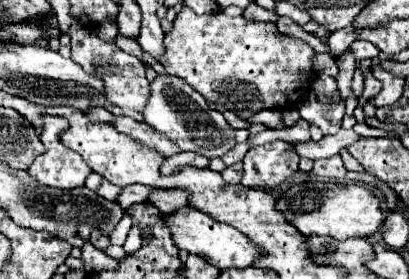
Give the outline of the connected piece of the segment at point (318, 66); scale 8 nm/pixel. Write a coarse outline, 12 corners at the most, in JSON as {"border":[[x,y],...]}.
{"border":[[328,53],[313,59],[313,69],[332,77],[338,74],[336,60]]}

